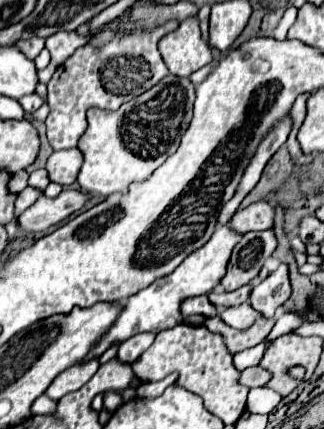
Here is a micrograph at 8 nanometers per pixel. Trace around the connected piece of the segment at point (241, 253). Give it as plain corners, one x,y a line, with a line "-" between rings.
273,230
247,232
233,248
227,274
223,276
221,286
229,292
249,284
263,268
263,262
273,254
275,246
277,246
277,240

